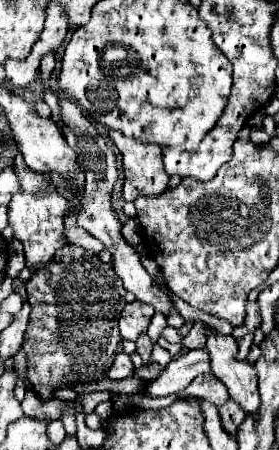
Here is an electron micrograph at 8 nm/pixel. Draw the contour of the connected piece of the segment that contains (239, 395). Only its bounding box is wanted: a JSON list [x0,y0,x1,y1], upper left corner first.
[206,334,260,420]

